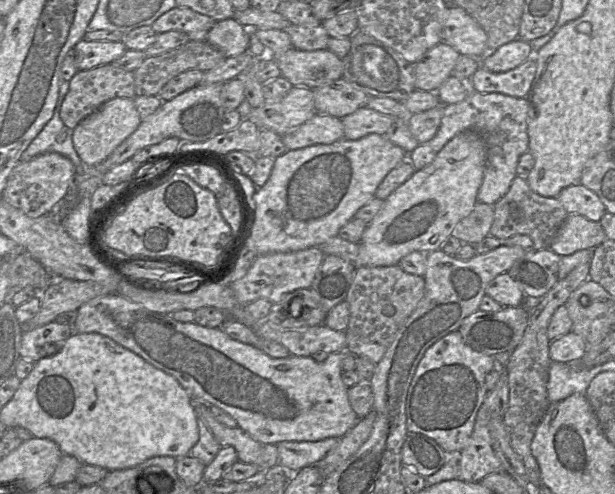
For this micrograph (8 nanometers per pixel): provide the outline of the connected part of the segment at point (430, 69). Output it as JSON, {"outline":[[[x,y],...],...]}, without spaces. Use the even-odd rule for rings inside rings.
{"outline":[[[444,42],[429,49],[421,60],[415,63],[416,89],[436,93],[443,82],[453,74],[459,57],[460,53]]]}

